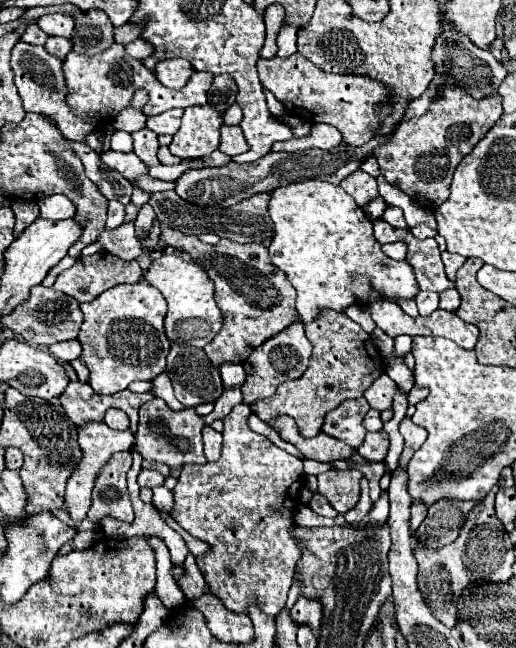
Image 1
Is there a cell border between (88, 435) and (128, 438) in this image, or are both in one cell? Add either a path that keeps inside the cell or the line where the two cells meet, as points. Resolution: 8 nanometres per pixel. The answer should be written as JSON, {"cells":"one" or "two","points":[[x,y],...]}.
{"cells":"one","points":[[108,432]]}

